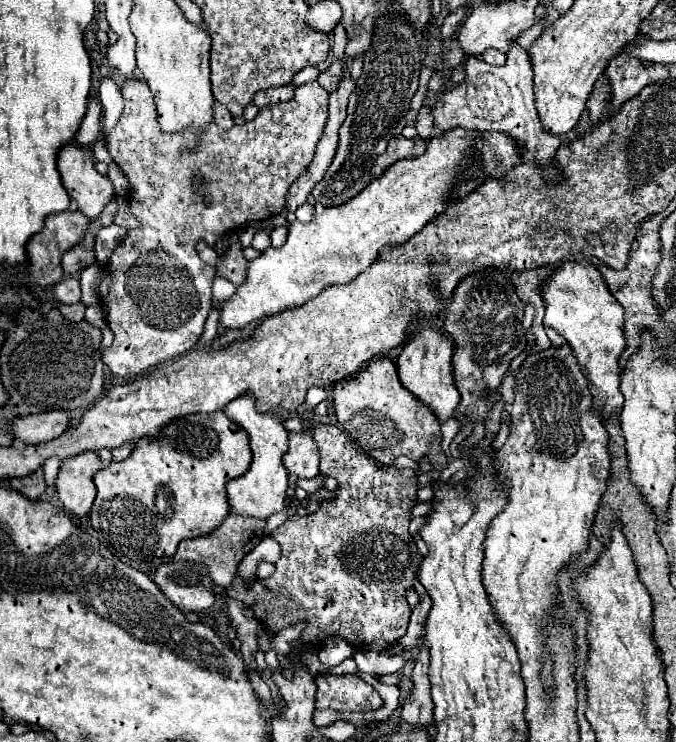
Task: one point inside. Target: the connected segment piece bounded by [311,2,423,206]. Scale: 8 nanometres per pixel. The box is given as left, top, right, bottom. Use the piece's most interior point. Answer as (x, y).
(391, 66)

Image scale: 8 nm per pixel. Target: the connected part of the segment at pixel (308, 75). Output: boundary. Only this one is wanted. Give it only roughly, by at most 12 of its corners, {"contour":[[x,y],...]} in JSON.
{"contour":[[308,66],[301,70],[301,78],[294,78],[292,84],[301,85],[317,80],[319,70]]}

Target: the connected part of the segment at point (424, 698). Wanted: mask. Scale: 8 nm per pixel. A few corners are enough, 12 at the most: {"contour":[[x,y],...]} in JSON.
{"contour":[[423,642],[411,672],[413,688],[401,720],[427,726],[434,704],[429,682],[429,648]]}

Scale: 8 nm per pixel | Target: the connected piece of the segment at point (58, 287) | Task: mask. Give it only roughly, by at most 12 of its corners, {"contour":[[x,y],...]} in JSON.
{"contour":[[65,278],[55,284],[55,300],[77,304],[81,286],[77,278]]}

